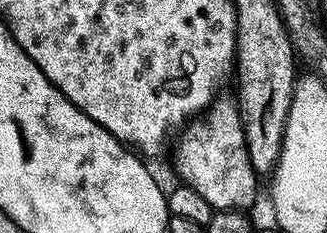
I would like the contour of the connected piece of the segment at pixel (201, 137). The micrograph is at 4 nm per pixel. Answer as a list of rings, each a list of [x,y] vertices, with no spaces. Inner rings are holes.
[[[233,98],[215,99],[205,114],[186,124],[181,135],[182,140],[179,141],[178,148],[174,151],[174,167],[178,170],[179,177],[182,178],[179,180],[185,186],[196,189],[196,193],[200,193],[200,197],[204,197],[204,201],[208,201],[208,205],[212,205],[215,211],[250,209],[254,198],[258,195],[260,175],[254,171],[252,161],[249,160],[237,102]]]

